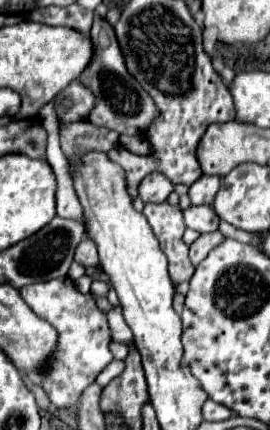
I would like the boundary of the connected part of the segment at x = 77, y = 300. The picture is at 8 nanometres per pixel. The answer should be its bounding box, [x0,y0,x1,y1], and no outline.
[20,276,114,408]

